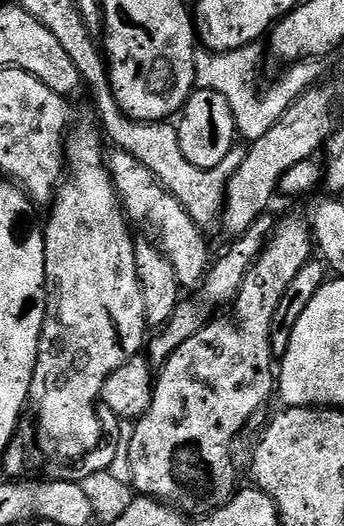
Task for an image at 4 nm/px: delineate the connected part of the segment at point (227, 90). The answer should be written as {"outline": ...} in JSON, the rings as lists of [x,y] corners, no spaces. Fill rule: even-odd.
{"outline":[[[260,44],[247,45],[237,51],[214,53],[211,50],[198,50],[195,55],[195,84],[200,89],[217,91],[225,96],[236,125],[236,132],[246,142],[261,139],[271,127],[280,121],[289,107],[306,91],[312,89],[322,80],[323,63],[317,59],[304,59],[294,62],[279,79],[272,85],[265,97],[261,97],[259,77],[265,51]]]}

